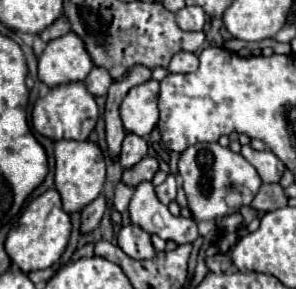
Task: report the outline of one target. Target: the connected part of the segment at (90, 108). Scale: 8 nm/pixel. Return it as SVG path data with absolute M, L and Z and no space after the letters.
M74 81L74 83L52 87L46 97L40 97L34 103L32 125L38 133L42 133L44 137L50 137L52 141L60 141L60 139L86 141L88 135L92 133L92 129L96 127L98 113L100 111L98 111L94 95L90 95L90 91L86 89L86 85L82 81Z

